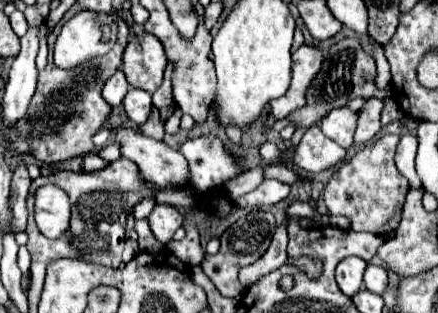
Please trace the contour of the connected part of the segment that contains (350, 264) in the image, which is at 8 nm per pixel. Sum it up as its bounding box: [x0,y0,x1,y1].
[335,257,367,297]

